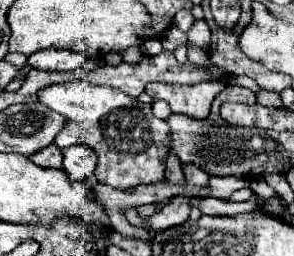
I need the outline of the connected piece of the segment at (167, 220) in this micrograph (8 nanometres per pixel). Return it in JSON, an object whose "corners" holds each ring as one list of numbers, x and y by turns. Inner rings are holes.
{"corners":[[188,196,172,198,170,202,166,202,162,206,162,210,158,210,156,214,152,214,150,218,144,218,144,228,160,232,160,230,184,224,188,220,188,214,190,214,188,200,190,200]]}

